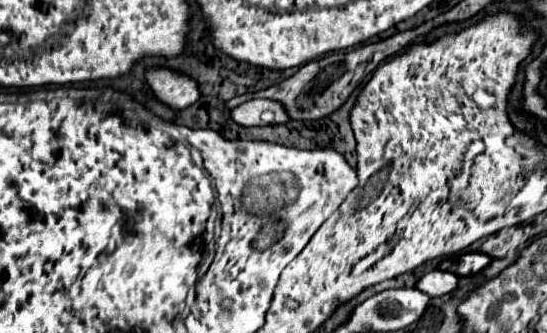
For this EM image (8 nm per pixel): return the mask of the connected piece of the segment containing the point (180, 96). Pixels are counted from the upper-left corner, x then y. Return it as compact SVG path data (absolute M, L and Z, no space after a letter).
M150 68L146 72L146 78L148 78L148 84L154 90L156 98L162 104L170 106L172 110L184 110L200 98L196 82L188 76L176 74L172 70Z

